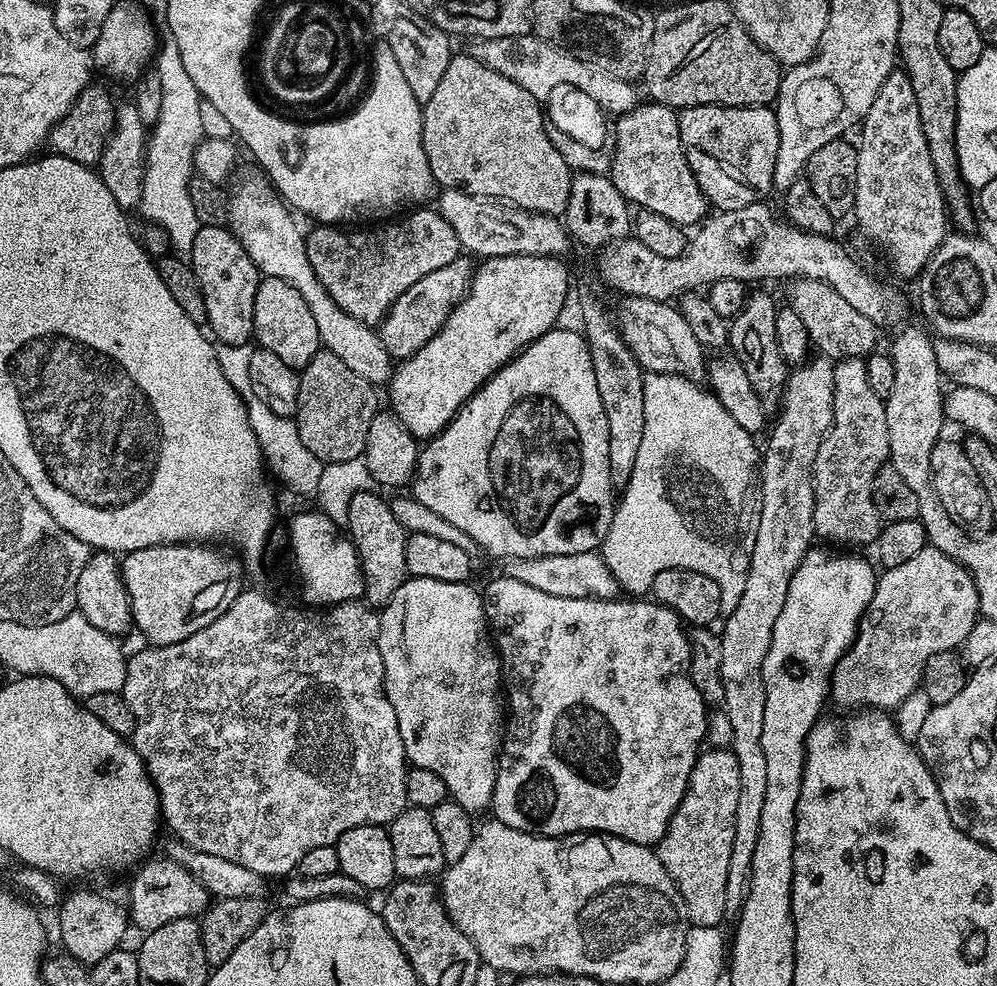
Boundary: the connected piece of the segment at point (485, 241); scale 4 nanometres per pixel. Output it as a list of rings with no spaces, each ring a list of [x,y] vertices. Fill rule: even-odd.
[[[445,188],[439,193],[438,211],[446,222],[458,234],[458,242],[465,253],[476,258],[490,256],[559,256],[567,257],[568,247],[573,247],[573,237],[568,235],[567,228],[555,216],[547,216],[541,212],[528,212],[524,208],[515,207],[507,202],[492,200],[488,196],[466,194],[457,188]]]

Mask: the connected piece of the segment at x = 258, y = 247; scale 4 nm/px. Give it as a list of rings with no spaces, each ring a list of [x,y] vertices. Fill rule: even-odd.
[[[267,179],[244,180],[228,201],[227,227],[236,235],[238,242],[250,254],[250,262],[260,271],[261,277],[273,276],[282,282],[290,282],[302,298],[306,298],[306,306],[310,306],[310,314],[314,314],[314,322],[318,322],[318,334],[321,345],[330,354],[335,354],[346,362],[349,370],[366,378],[373,386],[387,385],[394,371],[392,355],[380,340],[380,333],[375,327],[358,322],[358,318],[350,318],[350,314],[342,311],[326,294],[326,286],[318,282],[314,274],[314,266],[310,266],[310,258],[306,258],[304,245],[305,233],[296,225],[297,217],[293,215],[287,204],[280,199],[280,193],[272,187]]]

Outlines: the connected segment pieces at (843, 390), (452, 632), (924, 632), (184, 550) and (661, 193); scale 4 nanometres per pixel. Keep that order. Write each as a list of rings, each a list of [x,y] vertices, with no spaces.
[[[863,359],[838,360],[834,364],[834,412],[832,425],[824,435],[822,446],[818,446],[818,458],[814,458],[814,522],[812,531],[821,541],[832,546],[848,546],[844,544],[875,545],[882,527],[878,510],[874,506],[872,487],[874,474],[883,464],[889,463],[888,451],[890,438],[886,430],[885,399],[874,392],[870,386],[867,366]]]
[[[413,576],[402,582],[398,590],[394,590],[394,598],[390,598],[388,604],[383,605],[379,613],[380,637],[378,646],[382,654],[382,666],[384,667],[384,689],[390,698],[390,706],[394,706],[394,714],[398,718],[398,730],[402,734],[404,743],[404,755],[409,765],[434,770],[438,778],[448,788],[449,797],[457,800],[466,811],[479,814],[488,812],[492,806],[492,795],[496,785],[496,765],[502,737],[506,731],[506,712],[502,707],[502,677],[500,675],[500,658],[490,639],[490,629],[484,618],[484,602],[479,591],[471,588],[471,583],[465,582],[438,582],[438,578],[418,578]]]
[[[929,546],[918,550],[918,554],[914,554],[910,562],[902,562],[902,566],[883,569],[864,617],[860,620],[860,629],[856,631],[847,654],[832,671],[831,703],[848,708],[844,710],[856,710],[861,706],[872,710],[895,710],[907,696],[921,687],[924,663],[934,658],[934,654],[959,649],[979,616],[980,602],[972,574],[942,554],[942,550]]]
[[[193,542],[191,544],[159,544],[158,546],[146,546],[142,550],[134,550],[127,553],[120,560],[120,573],[122,574],[122,582],[126,586],[126,594],[130,598],[130,610],[132,611],[132,623],[135,631],[141,632],[145,636],[147,643],[152,646],[162,644],[173,644],[174,642],[182,642],[182,638],[190,638],[190,634],[198,634],[198,630],[202,630],[202,626],[210,626],[210,622],[214,622],[214,618],[226,614],[226,610],[230,610],[230,602],[234,602],[234,598],[238,598],[238,594],[245,587],[244,571],[245,565],[239,559],[227,556],[224,552],[219,552],[219,547],[209,546],[204,542]]]
[[[641,102],[635,110],[619,117],[615,124],[616,148],[611,149],[610,175],[612,184],[618,186],[629,205],[662,214],[662,218],[670,218],[670,222],[681,226],[699,225],[709,215],[710,205],[690,170],[690,162],[686,162],[677,109]]]

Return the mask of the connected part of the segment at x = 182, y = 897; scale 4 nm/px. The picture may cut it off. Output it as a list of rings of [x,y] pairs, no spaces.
[[[169,858],[152,859],[145,859],[131,873],[132,881],[128,884],[126,908],[130,913],[131,923],[135,927],[137,924],[144,934],[158,930],[158,926],[166,926],[166,922],[174,922],[178,918],[199,917],[210,904],[207,889],[190,870]]]

